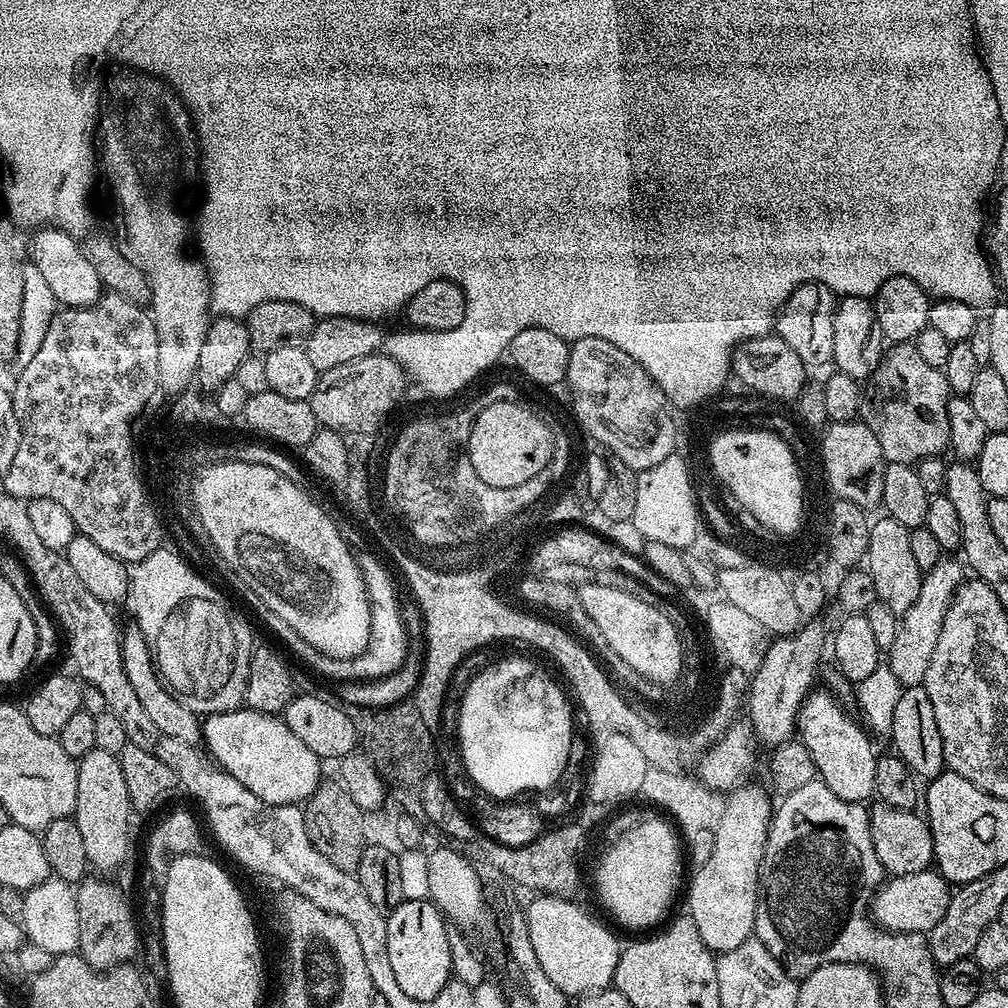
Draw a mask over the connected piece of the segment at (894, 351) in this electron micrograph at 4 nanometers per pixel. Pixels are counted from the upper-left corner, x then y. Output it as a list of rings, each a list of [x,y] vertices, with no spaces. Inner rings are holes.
[[[896,342],[880,357],[880,365],[872,371],[862,388],[860,416],[863,423],[874,430],[878,446],[889,464],[911,464],[947,453],[950,448],[950,418],[948,417],[948,398],[950,389],[943,371],[930,366],[918,354],[915,343]]]

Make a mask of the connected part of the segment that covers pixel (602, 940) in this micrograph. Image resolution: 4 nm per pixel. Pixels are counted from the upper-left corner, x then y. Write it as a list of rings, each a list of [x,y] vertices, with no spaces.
[[[537,895],[536,900],[526,905],[526,915],[530,930],[530,939],[534,944],[534,951],[538,954],[546,975],[558,986],[559,990],[567,993],[569,997],[579,998],[590,992],[599,992],[609,987],[615,981],[616,967],[620,961],[622,944],[616,941],[616,936],[604,924],[599,924],[584,908],[576,905],[577,901],[563,896]]]

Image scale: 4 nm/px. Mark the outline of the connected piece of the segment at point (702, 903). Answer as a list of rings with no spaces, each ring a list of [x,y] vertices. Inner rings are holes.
[[[745,783],[743,786],[735,789],[727,797],[728,800],[724,804],[724,813],[720,816],[720,821],[716,824],[716,832],[712,836],[713,853],[710,854],[709,860],[695,869],[696,877],[692,880],[692,885],[688,888],[688,908],[687,915],[691,916],[694,926],[698,926],[698,934],[702,934],[702,942],[711,950],[713,954],[729,952],[738,946],[742,946],[742,942],[746,942],[752,935],[752,927],[758,924],[758,889],[760,886],[760,863],[762,862],[762,854],[766,850],[766,838],[768,837],[768,828],[772,824],[772,813],[774,811],[773,801],[768,801],[768,796],[756,784]]]

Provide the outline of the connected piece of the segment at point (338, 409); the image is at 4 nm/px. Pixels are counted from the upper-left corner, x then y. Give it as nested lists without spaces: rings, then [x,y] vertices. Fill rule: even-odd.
[[[379,352],[321,373],[309,400],[317,425],[348,436],[356,436],[358,431],[372,428],[378,416],[400,394],[402,374],[396,368],[396,363],[391,356]]]

